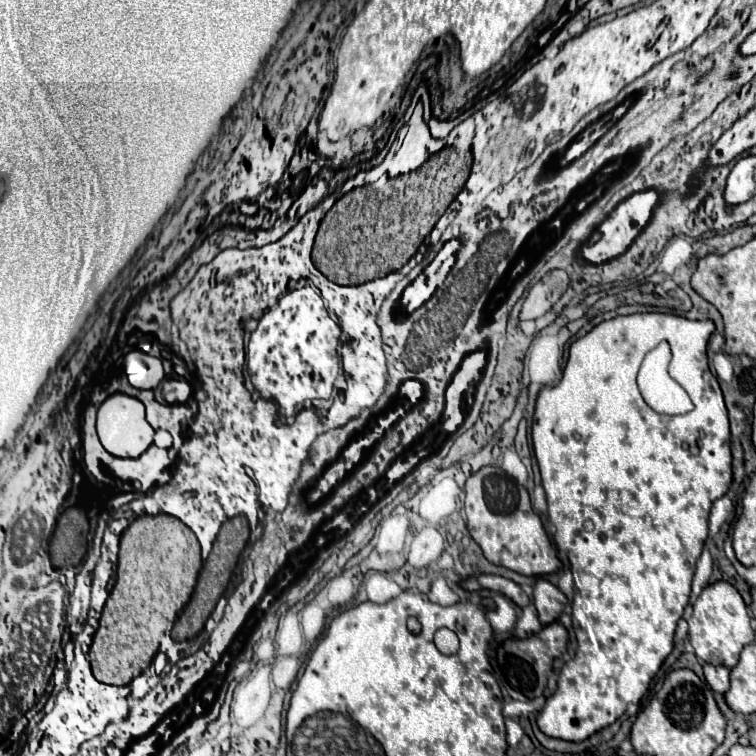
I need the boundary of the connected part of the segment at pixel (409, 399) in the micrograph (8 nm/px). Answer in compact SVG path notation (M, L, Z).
M407 380L403 386L401 386L401 402L405 404L417 404L421 398L423 398L423 384L419 380Z

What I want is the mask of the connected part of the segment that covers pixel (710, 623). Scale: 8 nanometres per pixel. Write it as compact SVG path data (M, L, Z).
M715 582L703 588L701 596L693 604L693 614L689 616L689 642L695 648L695 654L699 660L715 666L725 666L733 668L739 662L741 650L753 642L753 628L751 628L751 618L749 610L739 596L739 592L727 584L727 582Z

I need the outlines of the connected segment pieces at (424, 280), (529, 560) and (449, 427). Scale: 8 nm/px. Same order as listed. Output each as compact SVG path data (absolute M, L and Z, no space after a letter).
M457 238L445 242L441 252L435 256L435 260L403 292L403 296L397 304L397 316L399 316L399 312L409 314L409 312L417 310L433 296L433 292L443 284L445 276L451 272L453 264L457 262L459 248L461 248L461 242Z
M485 466L465 484L465 518L473 540L483 548L489 562L511 568L525 576L543 576L561 568L557 552L547 538L541 518L533 512L529 494L503 468Z
M475 350L463 360L461 368L455 372L451 384L447 386L447 394L445 394L447 404L445 404L445 412L443 412L445 416L441 422L441 428L445 432L455 432L459 424L463 422L463 416L473 402L475 388L477 388L477 382L481 380L485 362L487 362L487 352Z

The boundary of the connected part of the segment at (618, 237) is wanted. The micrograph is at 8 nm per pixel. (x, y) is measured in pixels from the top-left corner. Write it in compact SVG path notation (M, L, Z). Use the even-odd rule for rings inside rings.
M649 188L649 192L637 192L629 198L625 198L609 216L607 220L597 228L599 232L599 240L597 242L587 242L587 246L579 248L579 258L591 262L591 264L601 264L607 260L617 258L621 252L625 252L629 248L629 244L639 236L639 232L645 228L645 224L651 220L653 216L653 208L657 208L657 200L659 200L659 192L657 188Z

